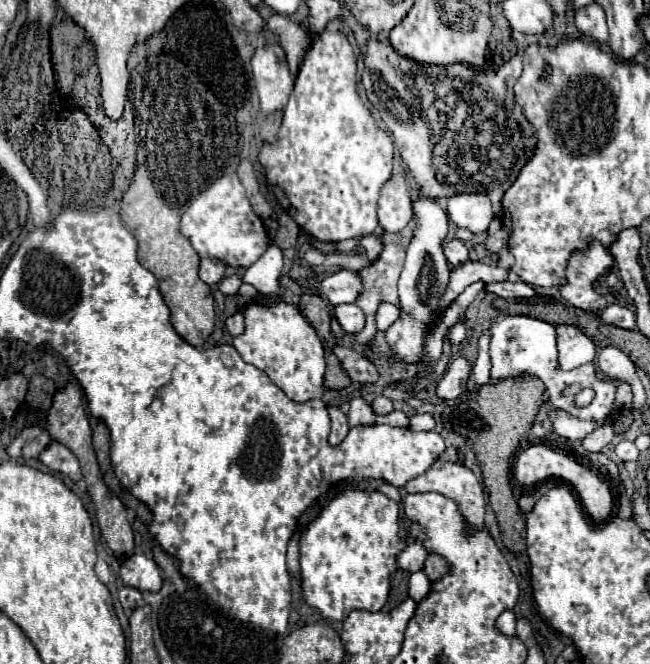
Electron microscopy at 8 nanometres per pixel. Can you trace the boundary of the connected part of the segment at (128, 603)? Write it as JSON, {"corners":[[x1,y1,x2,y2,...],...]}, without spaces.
{"corners":[[120,587,118,595,120,595,120,603,122,603,124,609,132,609,132,607,138,607,138,605,144,603,142,593,134,587]]}

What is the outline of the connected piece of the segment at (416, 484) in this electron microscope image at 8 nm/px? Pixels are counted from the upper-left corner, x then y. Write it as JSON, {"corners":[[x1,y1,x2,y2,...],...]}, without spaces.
{"corners":[[438,459,426,473,408,481,404,487,408,493,436,491,448,499,454,499,462,513,468,515,468,523,474,529,484,525,484,497,482,487,472,469,460,463,446,463]]}

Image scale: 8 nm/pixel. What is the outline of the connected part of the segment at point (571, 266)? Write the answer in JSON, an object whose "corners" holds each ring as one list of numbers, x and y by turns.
{"corners":[[594,241,586,251,576,251,566,269,568,283,560,287,560,293,568,305,600,313,606,307,606,299,596,293,592,283,596,277,608,273,612,265,614,259,598,241]]}

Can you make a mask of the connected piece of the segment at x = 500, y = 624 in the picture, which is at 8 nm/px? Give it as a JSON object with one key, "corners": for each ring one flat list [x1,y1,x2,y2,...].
{"corners":[[512,609,502,611,502,615,496,621,496,627,504,633,504,635,516,635,516,613]]}

